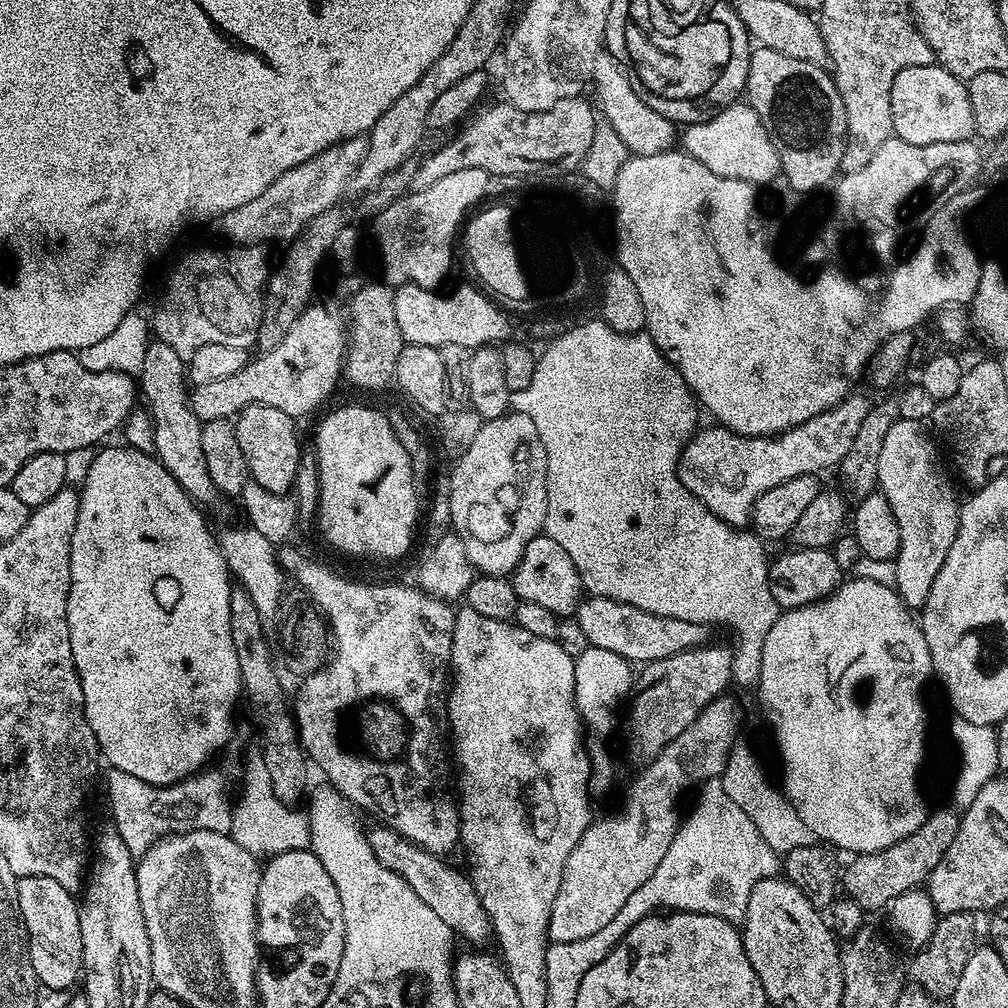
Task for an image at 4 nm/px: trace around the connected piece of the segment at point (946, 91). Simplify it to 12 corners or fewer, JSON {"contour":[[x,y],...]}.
{"contour":[[935,62],[890,86],[895,136],[914,146],[976,136],[967,83]]}

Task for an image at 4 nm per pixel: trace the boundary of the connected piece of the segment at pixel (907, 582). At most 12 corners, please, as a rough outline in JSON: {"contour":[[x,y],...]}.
{"contour":[[897,418],[878,491],[898,518],[895,589],[913,610],[954,546],[962,503],[937,441]]}

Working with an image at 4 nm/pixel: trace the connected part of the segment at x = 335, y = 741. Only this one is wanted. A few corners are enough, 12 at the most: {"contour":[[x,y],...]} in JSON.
{"contour":[[279,549],[336,639],[298,743],[412,844],[460,844],[456,618]]}

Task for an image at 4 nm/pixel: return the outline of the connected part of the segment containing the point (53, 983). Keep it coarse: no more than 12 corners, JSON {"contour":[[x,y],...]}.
{"contour":[[54,878],[17,879],[41,985],[83,969],[79,905]]}

